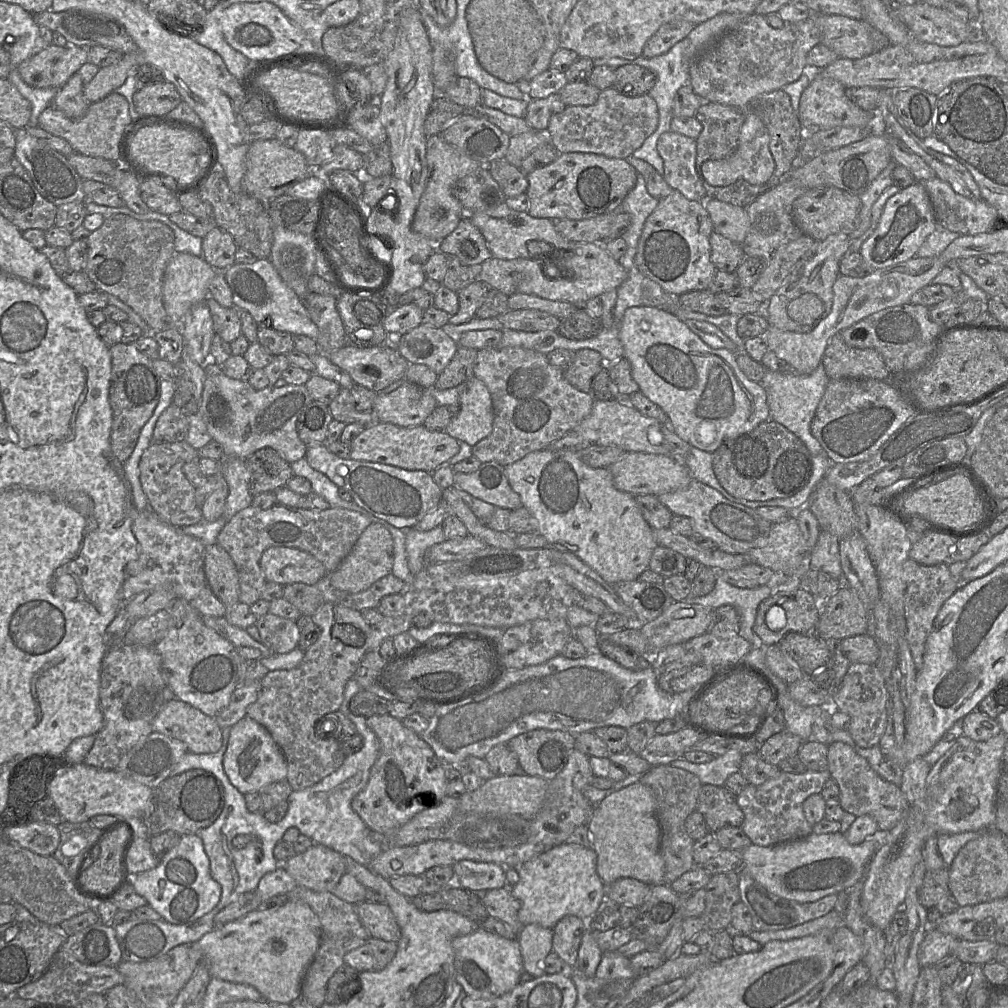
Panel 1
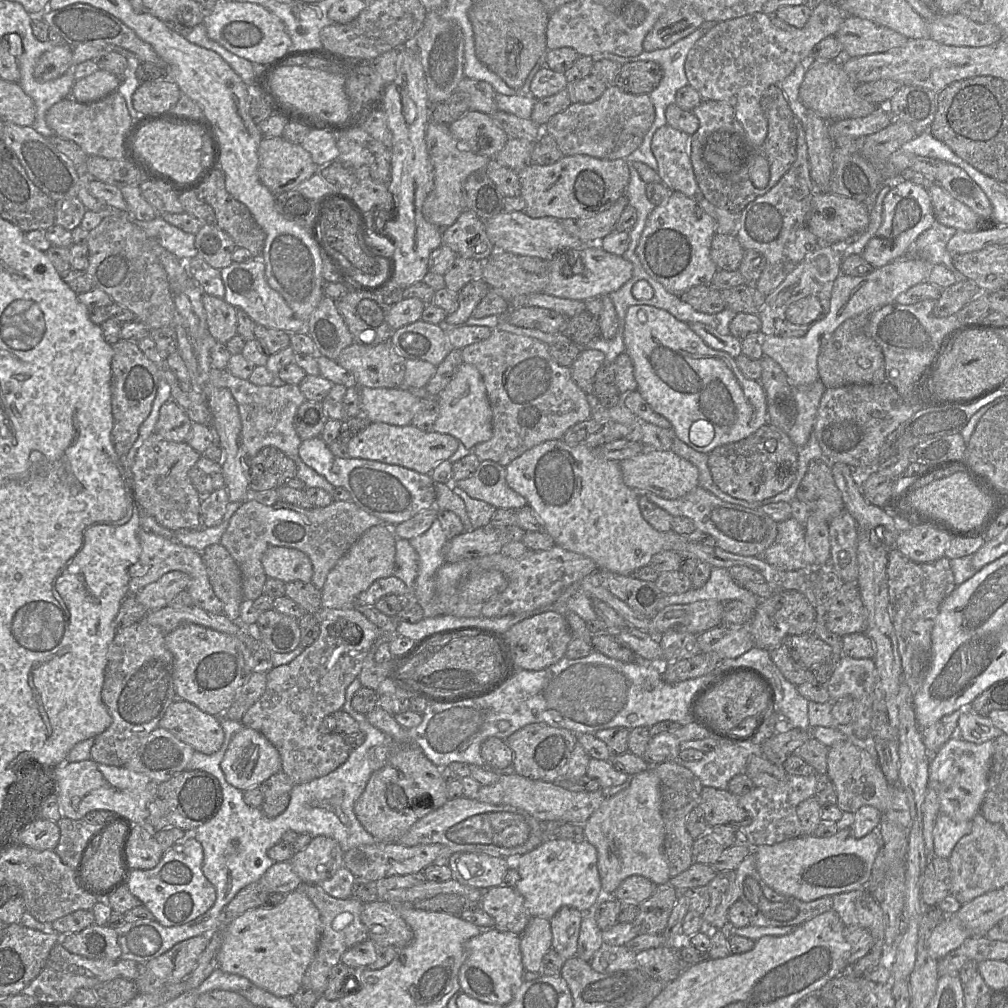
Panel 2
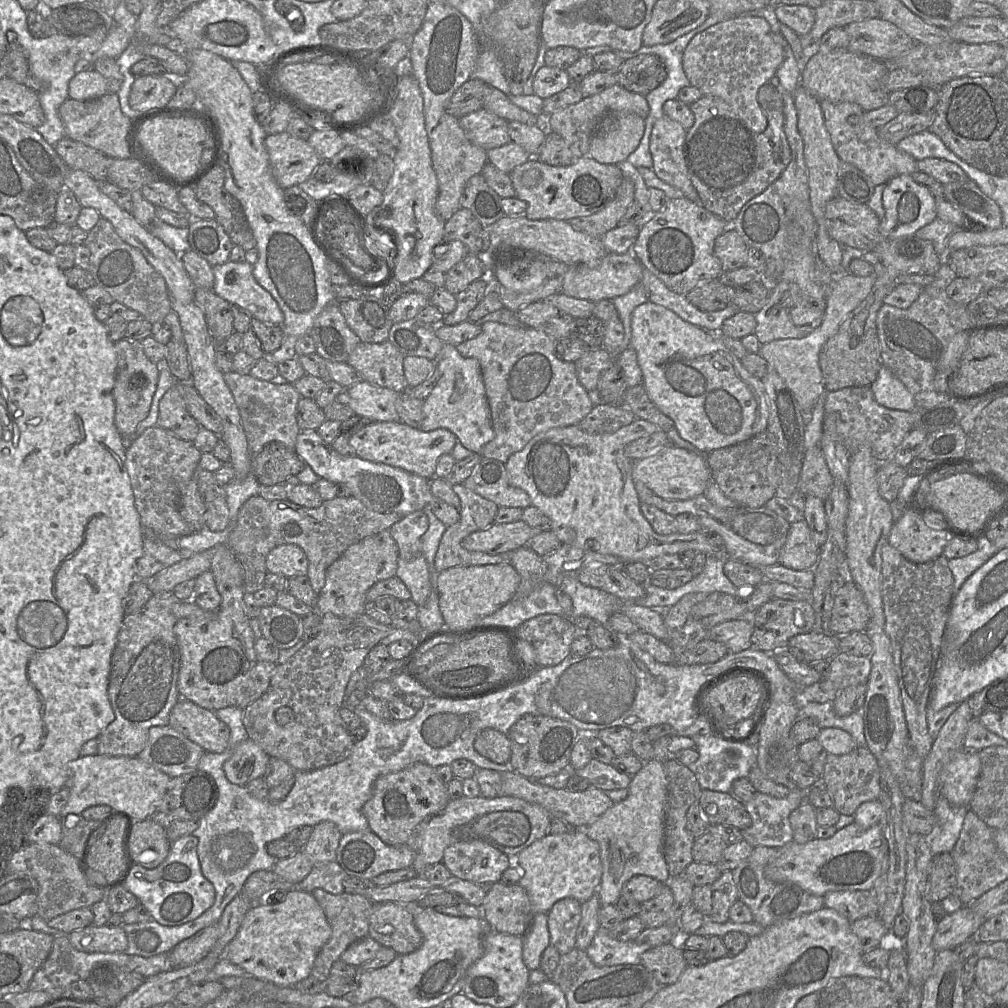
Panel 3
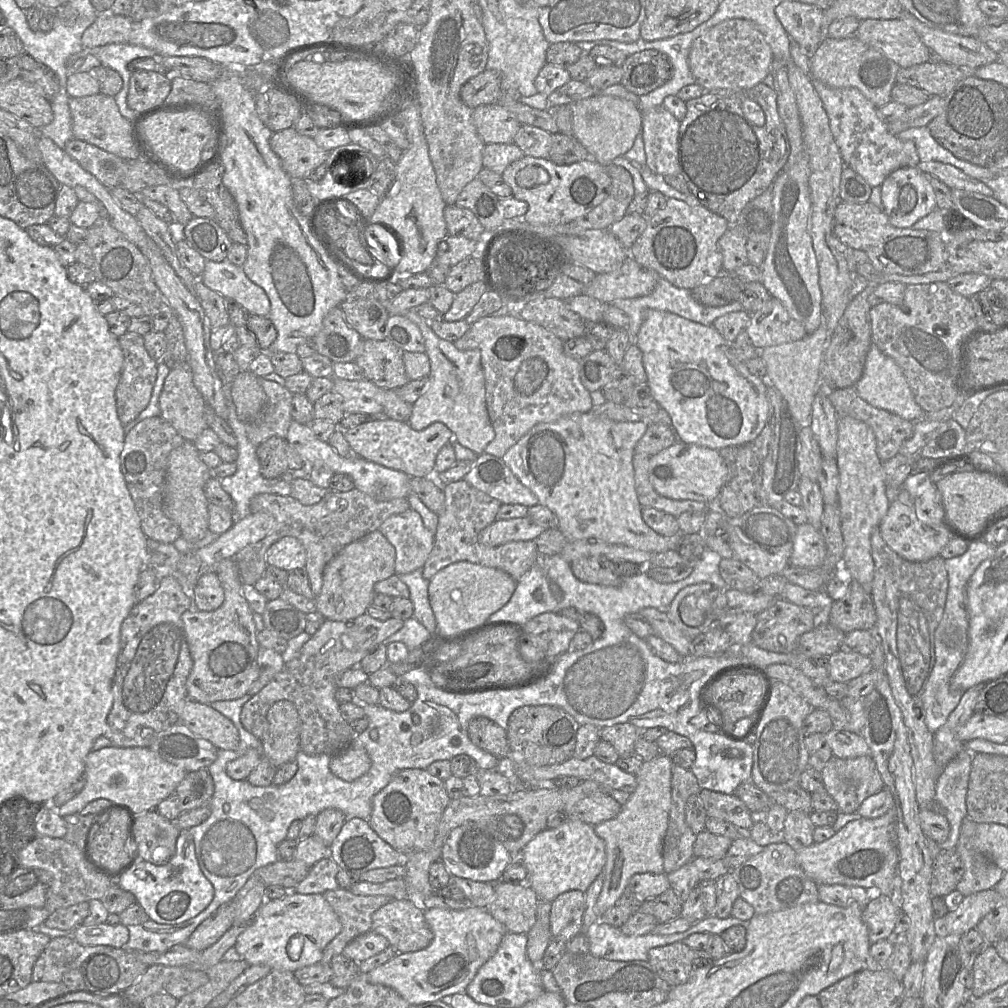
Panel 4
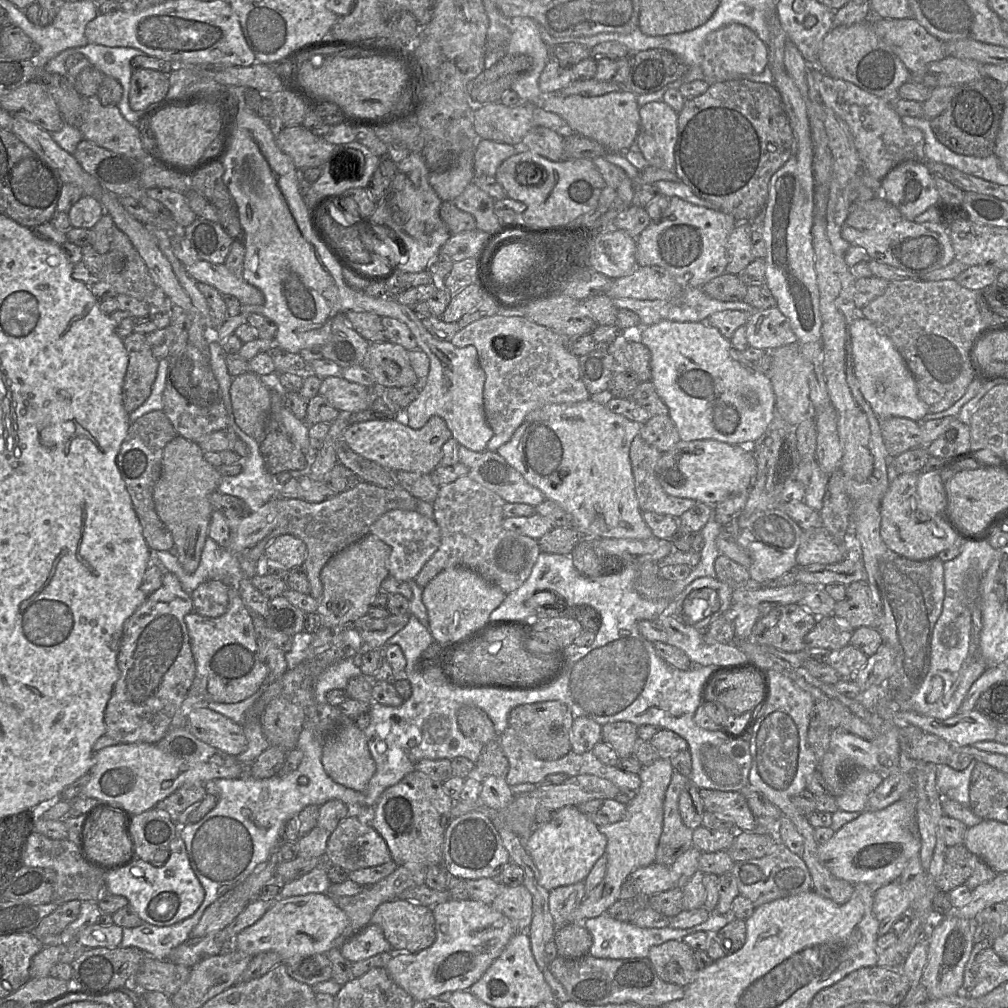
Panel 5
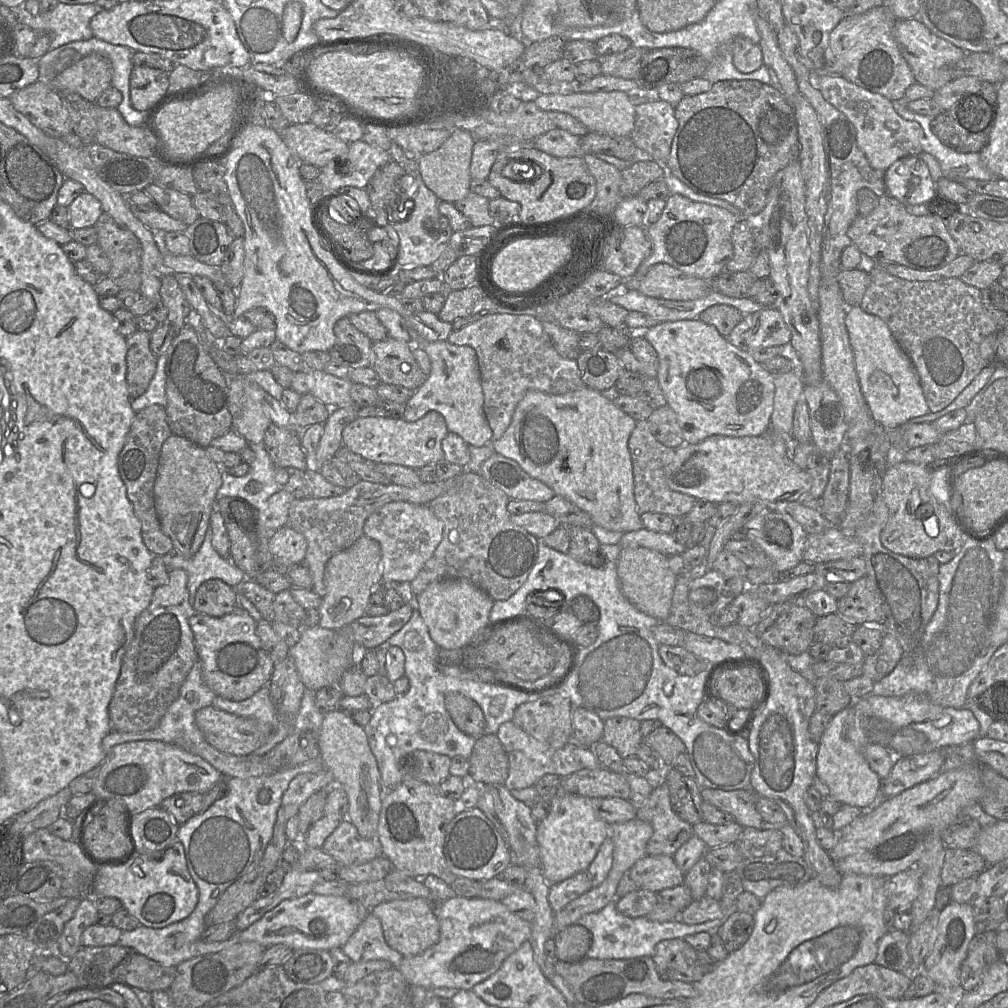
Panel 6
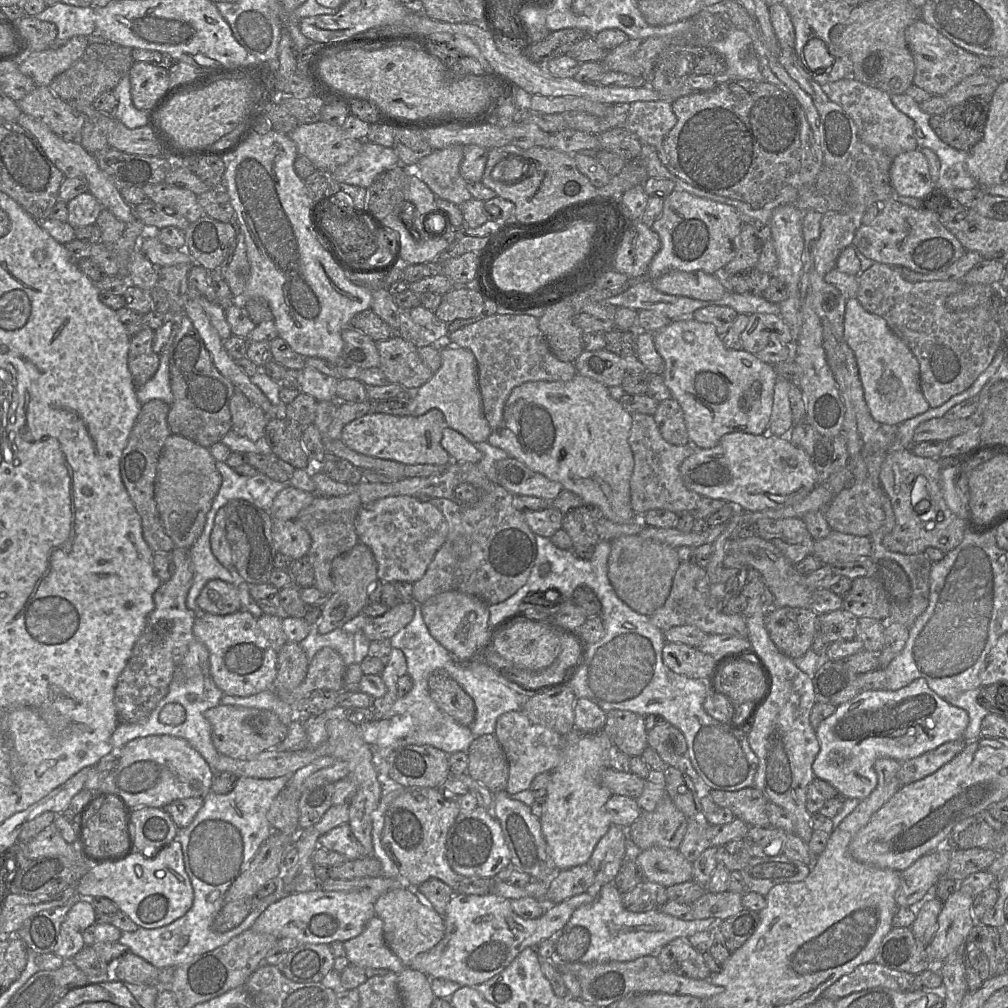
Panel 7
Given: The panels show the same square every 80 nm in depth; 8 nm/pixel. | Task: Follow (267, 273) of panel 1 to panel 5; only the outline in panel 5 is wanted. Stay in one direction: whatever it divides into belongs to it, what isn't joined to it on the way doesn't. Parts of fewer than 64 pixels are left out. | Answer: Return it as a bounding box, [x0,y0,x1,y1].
[185,260,263,305]

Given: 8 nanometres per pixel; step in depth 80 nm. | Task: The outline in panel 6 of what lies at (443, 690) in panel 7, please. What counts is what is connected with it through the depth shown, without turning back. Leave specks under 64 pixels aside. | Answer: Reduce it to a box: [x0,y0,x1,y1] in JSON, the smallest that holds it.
[444,692,485,739]

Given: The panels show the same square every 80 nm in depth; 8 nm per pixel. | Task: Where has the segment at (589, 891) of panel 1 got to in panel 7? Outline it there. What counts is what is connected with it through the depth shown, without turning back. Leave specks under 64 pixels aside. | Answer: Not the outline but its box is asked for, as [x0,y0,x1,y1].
[540,729,613,870]

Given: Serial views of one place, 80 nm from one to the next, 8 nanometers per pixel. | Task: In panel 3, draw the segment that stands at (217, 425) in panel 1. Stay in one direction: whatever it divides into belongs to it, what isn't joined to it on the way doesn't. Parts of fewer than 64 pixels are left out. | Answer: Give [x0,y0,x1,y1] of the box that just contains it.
[223,371,302,454]

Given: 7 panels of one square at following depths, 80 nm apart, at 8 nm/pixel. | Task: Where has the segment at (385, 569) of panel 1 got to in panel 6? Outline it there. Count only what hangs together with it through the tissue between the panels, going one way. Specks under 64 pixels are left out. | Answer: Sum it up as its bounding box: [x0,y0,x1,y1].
[318,535,382,630]

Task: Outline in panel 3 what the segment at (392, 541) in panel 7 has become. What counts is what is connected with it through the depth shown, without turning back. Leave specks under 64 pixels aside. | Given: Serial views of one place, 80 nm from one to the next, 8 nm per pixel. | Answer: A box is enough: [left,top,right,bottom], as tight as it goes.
[389,510,428,560]

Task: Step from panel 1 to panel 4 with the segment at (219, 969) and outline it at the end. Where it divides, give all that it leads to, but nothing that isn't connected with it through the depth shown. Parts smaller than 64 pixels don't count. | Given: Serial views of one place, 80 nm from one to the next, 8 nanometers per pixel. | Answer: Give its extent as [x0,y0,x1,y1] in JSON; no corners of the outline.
[234,891,342,973]

